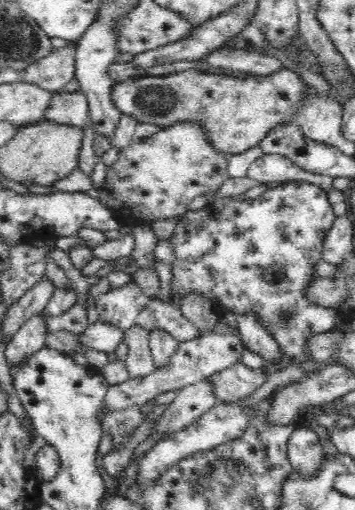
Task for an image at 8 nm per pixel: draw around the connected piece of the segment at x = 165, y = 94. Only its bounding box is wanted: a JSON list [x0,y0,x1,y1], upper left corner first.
[112,68,307,156]

